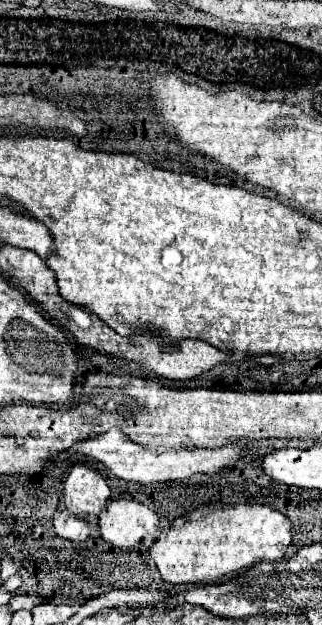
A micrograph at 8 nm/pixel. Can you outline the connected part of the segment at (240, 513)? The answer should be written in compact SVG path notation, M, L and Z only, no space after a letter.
M235 505L213 511L197 521L173 527L155 539L149 549L163 581L183 583L223 583L231 573L253 567L261 561L281 561L291 543L289 519L267 505Z

